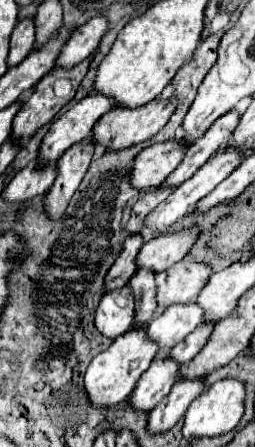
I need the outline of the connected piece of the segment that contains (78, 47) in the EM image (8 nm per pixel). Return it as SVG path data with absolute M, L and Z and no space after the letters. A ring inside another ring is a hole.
M94 16L86 24L78 26L76 32L68 38L68 42L66 42L60 58L56 60L56 66L60 66L60 68L72 68L80 60L88 58L98 48L100 40L104 38L106 32L108 32L108 20L106 20L106 16Z

